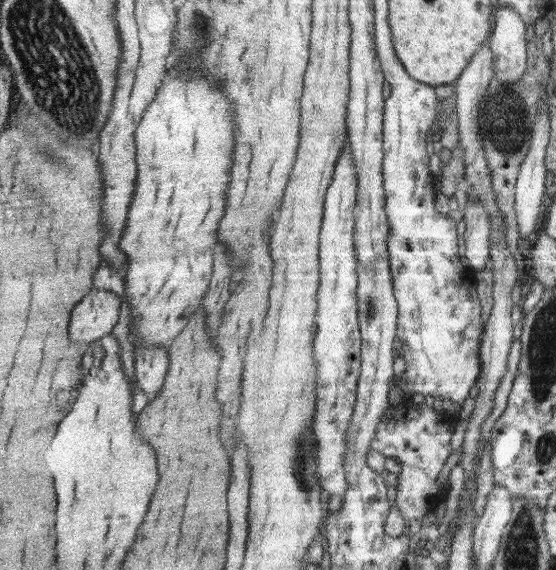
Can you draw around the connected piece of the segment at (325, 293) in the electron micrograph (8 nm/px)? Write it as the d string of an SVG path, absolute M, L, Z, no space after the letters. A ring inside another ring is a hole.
M352 143L346 144L342 160L338 164L336 178L328 190L326 219L322 235L322 285L320 289L320 310L318 311L318 335L316 337L316 358L320 365L318 375L318 415L316 417L316 439L319 442L319 477L325 490L334 494L348 494L350 483L347 477L345 456L349 451L350 428L356 416L356 404L360 400L360 384L364 365L363 349L365 339L361 324L359 289L361 288L361 260L357 251L356 229L358 225L358 207L360 201L361 181L356 164L356 154Z

